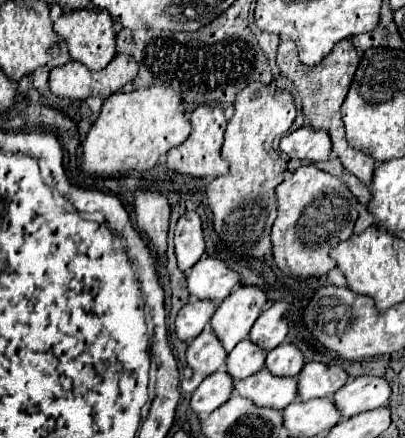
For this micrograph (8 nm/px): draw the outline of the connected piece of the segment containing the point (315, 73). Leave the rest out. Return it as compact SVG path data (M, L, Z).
M348 39L338 41L334 45L334 49L330 51L330 55L324 57L322 63L318 63L318 65L304 65L304 63L300 63L296 45L292 45L292 41L282 41L280 47L278 47L278 53L276 53L276 67L278 67L280 75L292 81L294 93L302 101L302 111L306 115L306 125L312 127L314 131L320 131L320 129L328 131L330 139L332 139L334 155L342 161L342 165L352 175L356 175L360 181L364 181L368 185L370 179L372 179L374 161L366 153L362 153L362 151L358 151L358 149L348 145L348 141L344 137L344 123L340 119L340 105L346 99L346 93L350 89L354 71L358 67L358 61L360 61L360 57L358 57L354 45Z

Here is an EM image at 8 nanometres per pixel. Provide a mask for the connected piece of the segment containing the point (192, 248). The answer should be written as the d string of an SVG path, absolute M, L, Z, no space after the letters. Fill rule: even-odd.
M184 213L176 223L176 257L178 269L188 271L204 253L204 235L202 235L202 221L198 213Z

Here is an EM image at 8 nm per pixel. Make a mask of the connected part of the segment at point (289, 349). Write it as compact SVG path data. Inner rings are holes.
M284 343L284 345L278 345L276 349L268 351L264 367L278 377L296 377L300 373L300 369L304 367L304 357L296 345Z

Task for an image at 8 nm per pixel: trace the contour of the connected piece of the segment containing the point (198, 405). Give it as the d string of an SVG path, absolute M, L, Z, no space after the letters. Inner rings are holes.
M218 371L212 373L210 377L206 377L196 391L192 393L190 399L190 407L192 411L198 415L200 421L204 421L214 409L218 409L222 403L228 401L230 393L232 393L232 379L226 371Z

